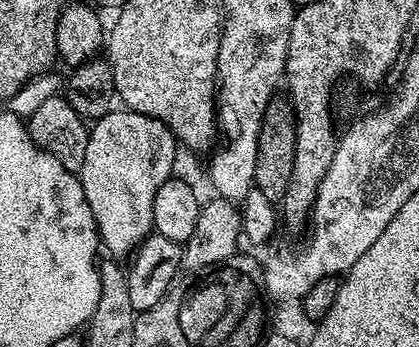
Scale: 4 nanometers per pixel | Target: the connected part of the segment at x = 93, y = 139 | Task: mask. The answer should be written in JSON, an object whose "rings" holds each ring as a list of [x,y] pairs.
{"rings":[[[129,108],[111,110],[97,119],[89,131],[80,181],[105,253],[107,250],[107,255],[122,260],[133,255],[154,230],[152,200],[156,200],[160,184],[175,173],[174,157],[180,151],[180,143],[160,120]]]}

